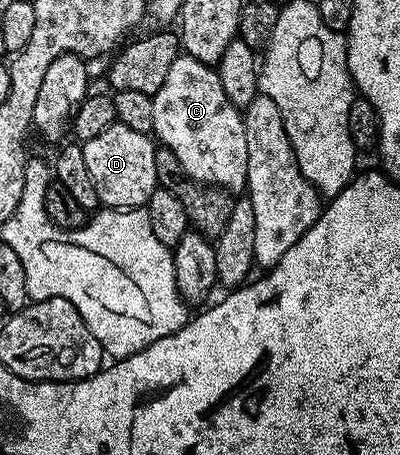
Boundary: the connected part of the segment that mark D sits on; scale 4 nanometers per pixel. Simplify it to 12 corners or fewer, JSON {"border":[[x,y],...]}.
{"border":[[114,123],[82,142],[100,206],[142,209],[157,145]]}

